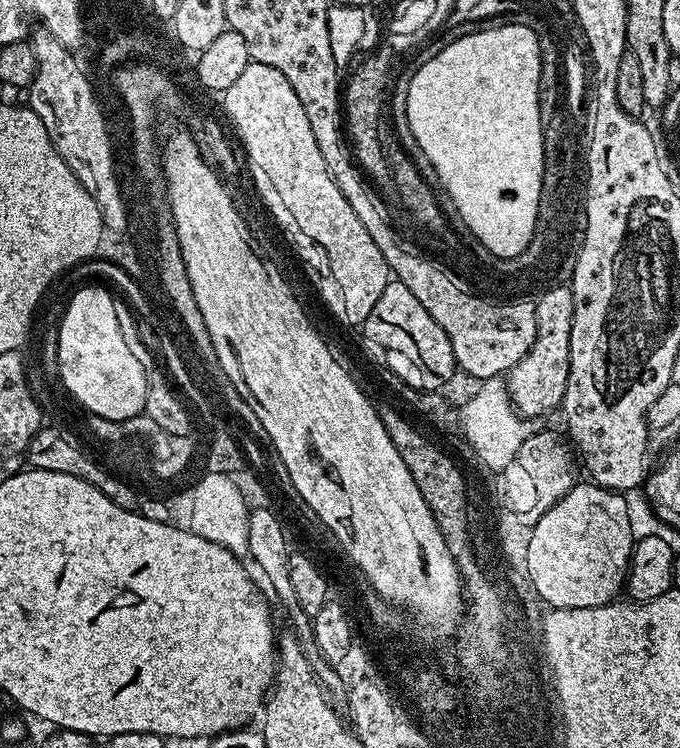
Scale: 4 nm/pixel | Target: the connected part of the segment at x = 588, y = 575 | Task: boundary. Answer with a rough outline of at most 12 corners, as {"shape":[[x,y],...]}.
{"shape":[[577,482],[531,525],[548,608],[613,603],[632,558],[623,495]]}

